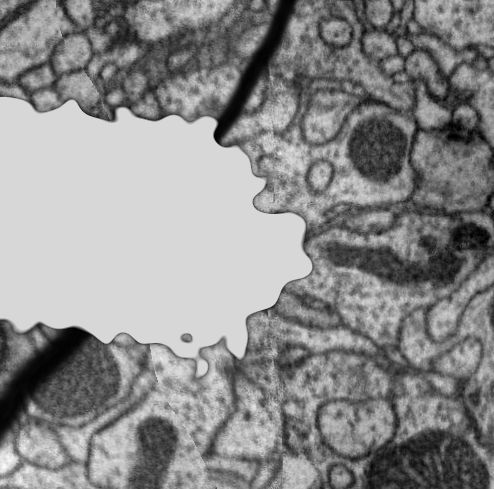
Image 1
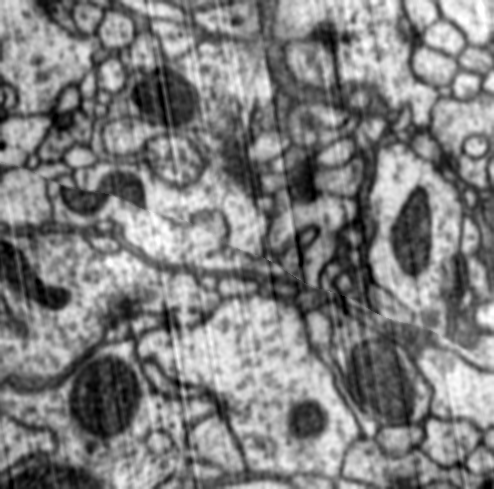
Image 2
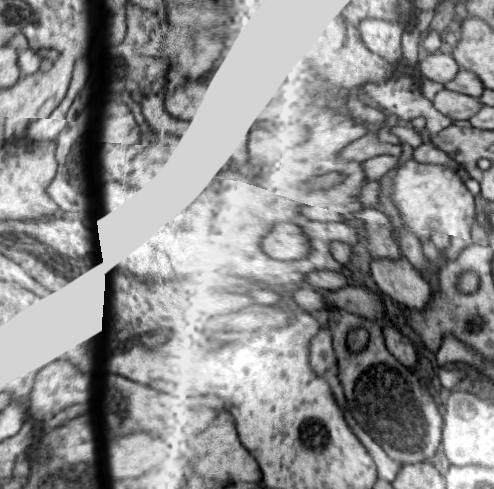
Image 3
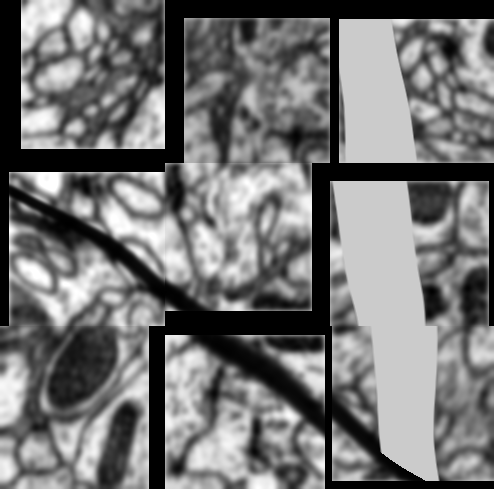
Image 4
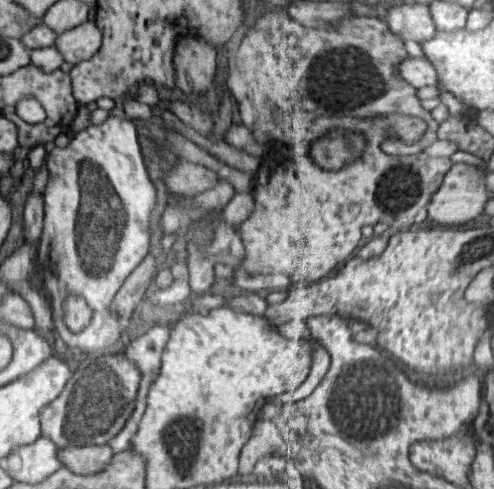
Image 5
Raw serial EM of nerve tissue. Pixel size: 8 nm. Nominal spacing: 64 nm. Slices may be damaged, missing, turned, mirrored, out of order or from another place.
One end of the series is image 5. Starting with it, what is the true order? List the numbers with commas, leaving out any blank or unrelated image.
5, 2, 3, 1, 4

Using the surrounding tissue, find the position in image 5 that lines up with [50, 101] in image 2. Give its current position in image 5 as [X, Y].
[484, 100]

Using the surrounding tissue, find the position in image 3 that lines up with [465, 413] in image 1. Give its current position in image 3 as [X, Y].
[36, 446]

